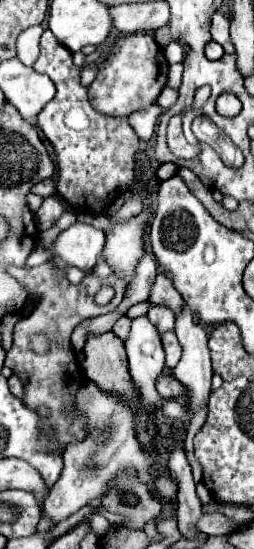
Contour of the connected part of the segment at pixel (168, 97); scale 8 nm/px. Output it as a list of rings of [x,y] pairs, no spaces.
[[[164,87],[162,95],[158,97],[158,105],[164,107],[164,109],[170,109],[176,103],[176,99],[178,99],[178,91],[174,91],[170,87]]]

